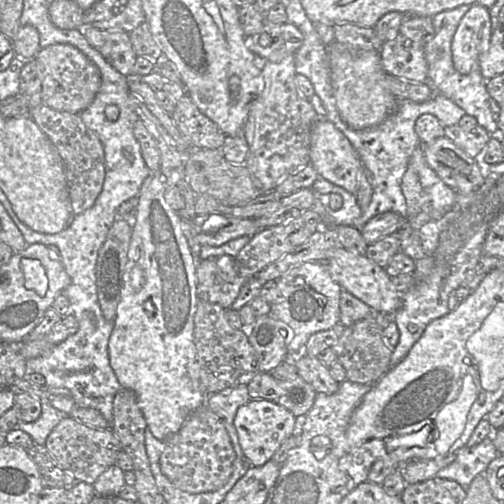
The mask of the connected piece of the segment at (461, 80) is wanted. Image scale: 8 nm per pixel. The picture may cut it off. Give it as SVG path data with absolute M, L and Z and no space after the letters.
M462 5L452 10L440 12L432 17L435 30L434 38L424 46L425 58L428 63L428 83L434 93L440 93L452 100L467 115L473 116L491 136L499 134L498 116L490 108L490 95L487 91L486 79L480 67L475 67L469 74L460 74L453 65L451 43L459 22L470 9L471 5Z

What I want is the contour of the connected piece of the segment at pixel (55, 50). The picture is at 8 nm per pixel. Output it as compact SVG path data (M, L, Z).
M54 44L40 49L34 60L42 84L42 104L79 115L92 103L101 85L101 74L97 65L79 49L70 44Z

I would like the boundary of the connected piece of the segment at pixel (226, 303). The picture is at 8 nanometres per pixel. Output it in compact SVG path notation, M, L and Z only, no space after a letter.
M208 258L198 262L196 268L197 296L199 300L230 309L249 278L238 274L233 282L225 281L217 268L216 259Z

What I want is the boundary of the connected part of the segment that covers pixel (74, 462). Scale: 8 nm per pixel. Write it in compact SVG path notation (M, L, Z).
M72 417L62 419L49 434L45 446L63 471L71 472L78 482L94 485L96 480L115 465L122 450L117 436L111 428L96 429Z

